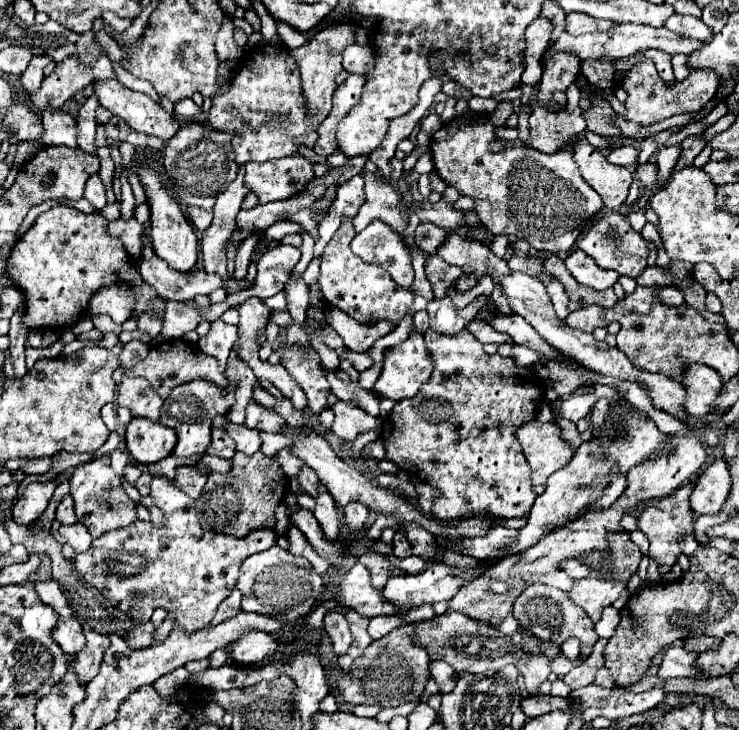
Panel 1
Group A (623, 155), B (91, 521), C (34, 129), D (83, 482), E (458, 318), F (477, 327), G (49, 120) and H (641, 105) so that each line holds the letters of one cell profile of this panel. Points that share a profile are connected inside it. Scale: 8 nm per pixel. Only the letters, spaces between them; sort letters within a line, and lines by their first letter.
A
B D
C
E
F
G
H

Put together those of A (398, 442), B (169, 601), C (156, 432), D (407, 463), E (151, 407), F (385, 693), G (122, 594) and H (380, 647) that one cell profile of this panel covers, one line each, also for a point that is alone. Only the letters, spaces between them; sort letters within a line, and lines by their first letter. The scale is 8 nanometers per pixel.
A D
B G
C
E
F H

